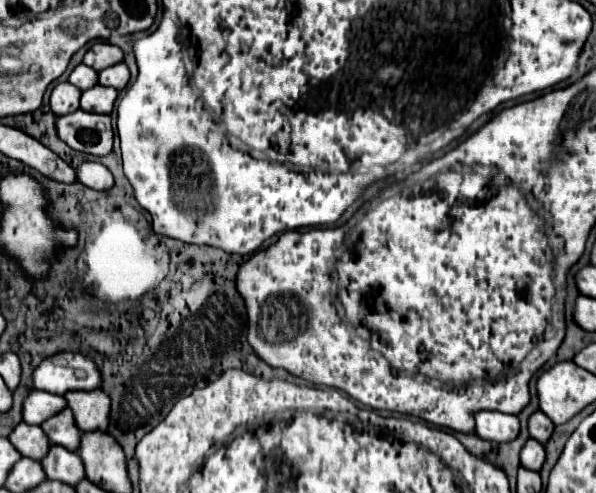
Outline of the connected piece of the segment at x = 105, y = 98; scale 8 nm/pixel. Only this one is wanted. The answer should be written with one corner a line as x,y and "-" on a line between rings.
96,84
96,86
92,86
92,88
88,88
88,90
82,92
80,108
86,110
86,112
110,114
116,96
118,96
118,90
102,86
102,84

